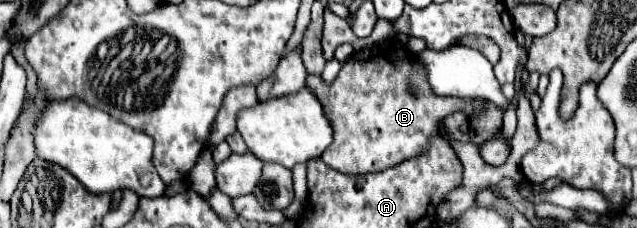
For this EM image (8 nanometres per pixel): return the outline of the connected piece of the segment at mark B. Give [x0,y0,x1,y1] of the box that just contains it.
[307,39,483,175]

